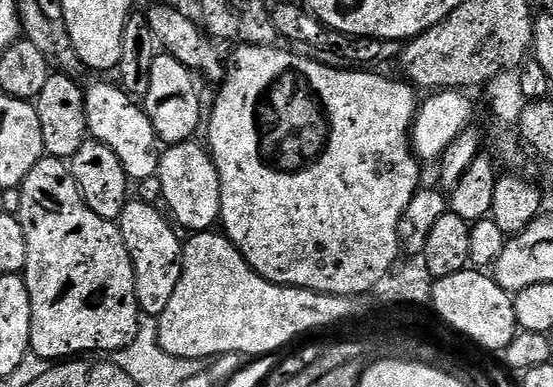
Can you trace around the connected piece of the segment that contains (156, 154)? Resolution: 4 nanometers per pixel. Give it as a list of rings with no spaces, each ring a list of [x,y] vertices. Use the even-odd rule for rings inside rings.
[[[116,82],[97,83],[94,87],[86,86],[83,92],[89,135],[103,145],[107,145],[107,149],[111,149],[111,153],[115,153],[115,157],[119,157],[130,180],[136,181],[143,177],[156,175],[161,164],[163,147],[144,106],[140,102],[134,101],[127,92],[121,90]]]

